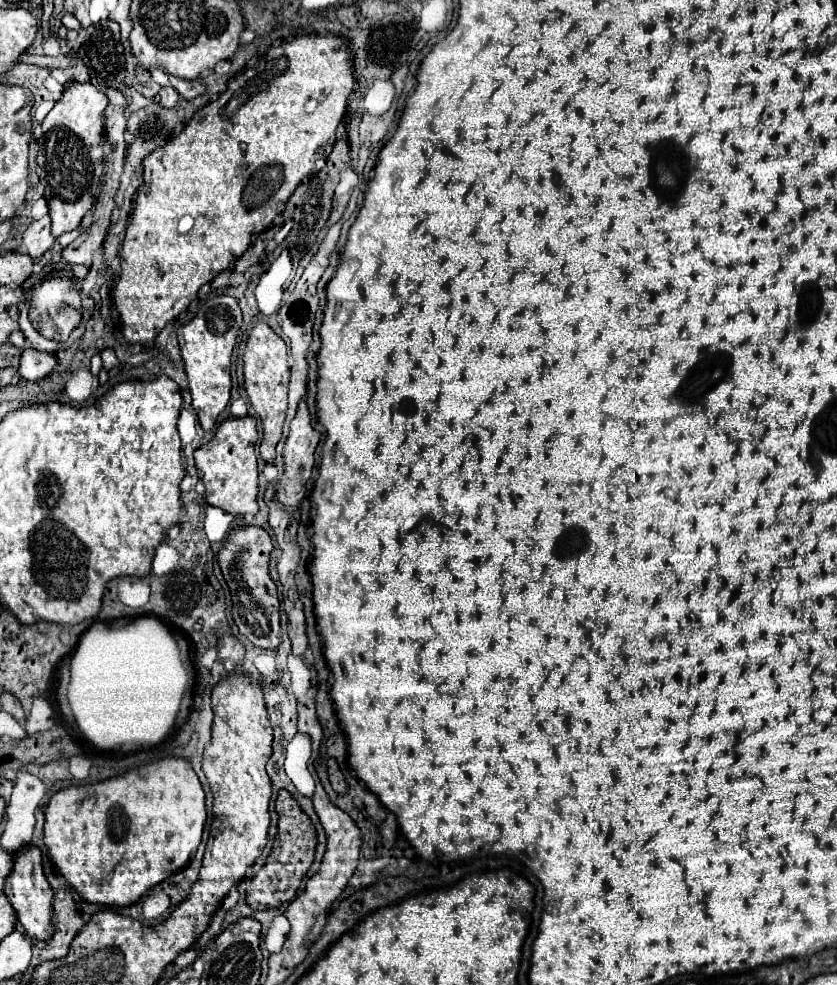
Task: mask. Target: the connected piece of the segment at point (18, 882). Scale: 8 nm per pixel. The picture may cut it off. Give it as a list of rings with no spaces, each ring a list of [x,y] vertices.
[[[28,845],[28,847],[22,847],[20,851],[16,851],[14,867],[12,867],[12,873],[6,877],[4,893],[10,899],[12,907],[16,909],[18,921],[22,923],[26,935],[30,935],[34,941],[42,941],[46,931],[52,925],[52,899],[54,899],[54,893],[52,893],[52,889],[50,889],[50,885],[48,885],[48,881],[44,877],[38,847]]]

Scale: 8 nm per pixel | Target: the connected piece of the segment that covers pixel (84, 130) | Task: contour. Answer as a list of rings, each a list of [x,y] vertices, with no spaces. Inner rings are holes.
[[[72,81],[66,85],[62,97],[56,101],[54,109],[46,115],[44,123],[42,123],[42,135],[38,139],[40,151],[36,157],[38,167],[42,169],[42,175],[46,179],[46,201],[48,201],[48,209],[50,209],[50,219],[52,219],[52,235],[60,237],[62,233],[68,233],[72,229],[76,229],[82,221],[82,217],[86,215],[86,211],[92,207],[94,203],[94,195],[98,191],[100,185],[100,177],[104,173],[104,153],[102,153],[102,145],[104,145],[104,109],[106,109],[106,95],[96,89],[92,83],[78,83]]]

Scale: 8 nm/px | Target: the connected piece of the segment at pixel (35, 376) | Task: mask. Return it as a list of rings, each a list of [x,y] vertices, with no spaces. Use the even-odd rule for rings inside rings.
[[[24,349],[20,357],[18,375],[22,381],[38,381],[44,379],[56,365],[56,357],[52,353],[36,353],[34,349]]]

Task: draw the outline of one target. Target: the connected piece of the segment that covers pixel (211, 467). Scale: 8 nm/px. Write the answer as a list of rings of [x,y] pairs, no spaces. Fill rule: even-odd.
[[[232,417],[222,421],[212,441],[204,443],[194,451],[194,461],[200,471],[200,477],[206,487],[206,501],[212,507],[220,507],[222,511],[242,517],[258,513],[258,467],[256,467],[256,441],[258,429],[254,417]]]

